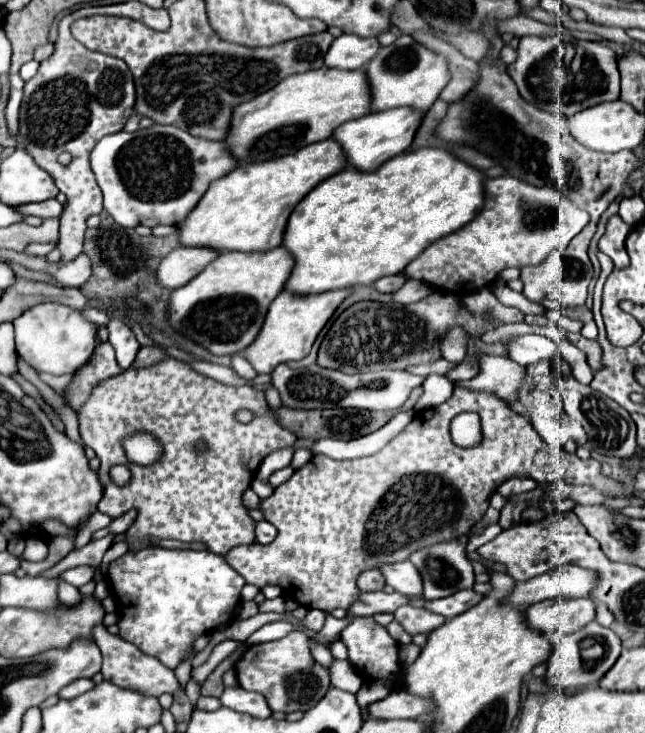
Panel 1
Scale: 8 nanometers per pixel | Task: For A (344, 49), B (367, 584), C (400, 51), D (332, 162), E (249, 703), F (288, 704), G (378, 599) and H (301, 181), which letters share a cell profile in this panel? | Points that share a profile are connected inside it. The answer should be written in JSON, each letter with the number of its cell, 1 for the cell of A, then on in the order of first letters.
{"A":1,"B":2,"C":3,"D":4,"E":5,"F":6,"G":7,"H":4}

